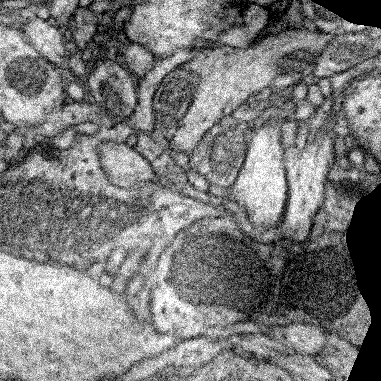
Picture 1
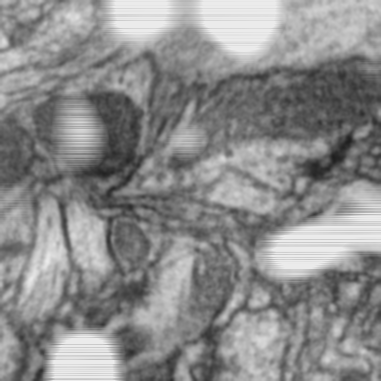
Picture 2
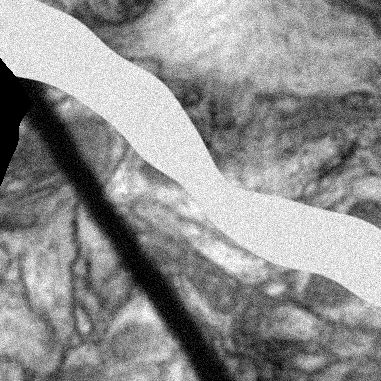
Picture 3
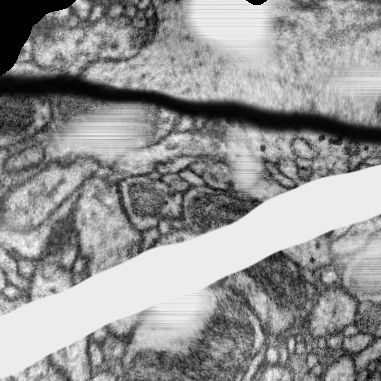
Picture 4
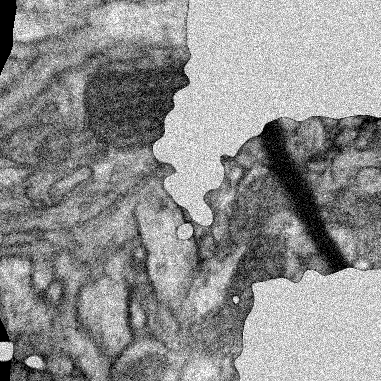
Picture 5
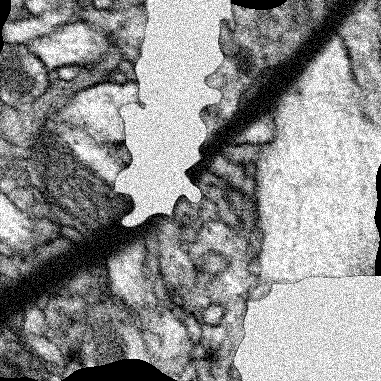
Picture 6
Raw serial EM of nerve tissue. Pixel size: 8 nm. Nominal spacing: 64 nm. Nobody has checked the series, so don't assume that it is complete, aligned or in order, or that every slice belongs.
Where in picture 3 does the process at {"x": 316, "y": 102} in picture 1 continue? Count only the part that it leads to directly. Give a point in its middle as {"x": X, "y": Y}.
{"x": 84, "y": 323}

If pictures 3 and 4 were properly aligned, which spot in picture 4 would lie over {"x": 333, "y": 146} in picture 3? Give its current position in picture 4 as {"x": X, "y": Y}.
{"x": 342, "y": 159}

